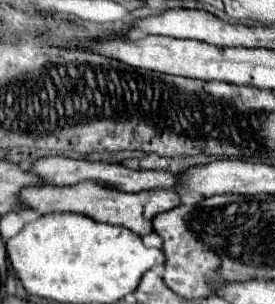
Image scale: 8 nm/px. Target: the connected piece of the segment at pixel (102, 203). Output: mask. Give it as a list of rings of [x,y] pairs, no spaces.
[[[84,181],[70,187],[58,187],[58,185],[34,185],[24,187],[20,191],[20,203],[28,209],[32,209],[38,215],[44,213],[82,213],[92,217],[94,221],[108,223],[108,225],[120,225],[130,229],[136,235],[146,235],[152,231],[152,217],[172,209],[174,205],[180,205],[180,197],[172,189],[152,189],[152,191],[140,191],[140,193],[124,193],[116,191],[112,187],[102,187],[94,181]]]

